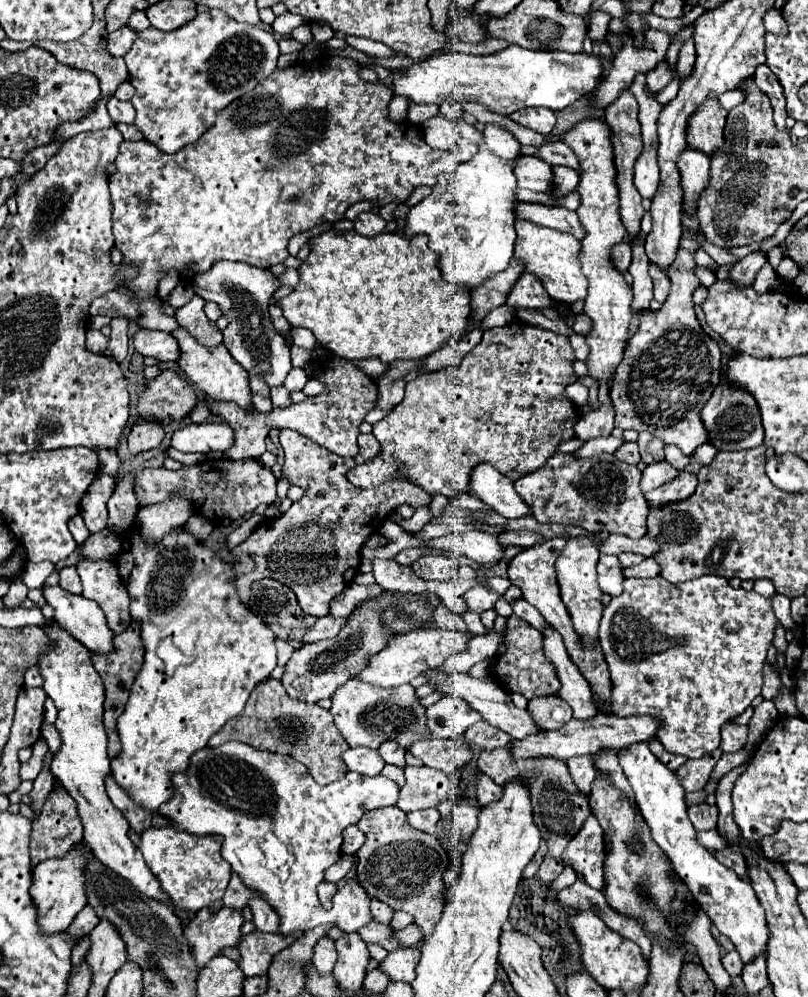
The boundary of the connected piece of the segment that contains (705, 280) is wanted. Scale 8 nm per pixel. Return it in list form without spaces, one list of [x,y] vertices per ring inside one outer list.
[[[697,266],[697,268],[695,268],[695,274],[697,274],[697,278],[699,278],[701,286],[705,286],[705,288],[709,288],[713,282],[717,282],[717,272],[715,272],[715,270],[711,270],[711,268]]]

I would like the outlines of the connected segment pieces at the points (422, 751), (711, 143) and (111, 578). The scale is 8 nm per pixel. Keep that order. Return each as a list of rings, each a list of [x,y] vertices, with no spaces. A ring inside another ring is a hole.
[[[421,740],[411,746],[411,754],[425,766],[437,768],[451,776],[453,770],[463,768],[471,758],[473,750],[465,740]]]
[[[709,98],[709,102],[693,114],[693,122],[689,124],[689,148],[713,158],[715,150],[725,146],[725,118],[727,112],[719,106],[717,98]]]
[[[79,560],[77,572],[83,582],[83,596],[95,600],[105,612],[109,628],[119,634],[131,624],[129,594],[121,586],[119,568],[111,560]]]

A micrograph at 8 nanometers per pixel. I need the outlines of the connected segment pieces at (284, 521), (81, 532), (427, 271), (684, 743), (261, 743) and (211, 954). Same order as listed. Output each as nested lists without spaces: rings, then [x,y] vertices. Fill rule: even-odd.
[[[287,428],[281,430],[279,438],[285,450],[285,464],[281,474],[289,484],[303,488],[305,494],[285,514],[271,522],[263,520],[245,542],[231,550],[235,556],[231,566],[237,574],[235,588],[241,602],[247,604],[251,584],[255,580],[275,578],[291,586],[305,614],[321,618],[329,614],[329,604],[335,600],[335,596],[341,594],[341,590],[359,574],[359,550],[363,542],[379,530],[381,522],[391,512],[395,512],[399,504],[407,502],[417,508],[421,504],[429,504],[431,496],[403,472],[397,474],[397,479],[387,480],[371,490],[357,488],[347,480],[349,470],[372,460],[380,453],[381,446],[372,433],[361,433],[358,436],[360,450],[355,458],[341,458],[325,448],[309,448],[309,438],[303,438],[301,434]],[[311,524],[319,526],[323,532],[321,540],[305,532],[305,528]]]
[[[77,514],[77,516],[73,516],[73,518],[69,520],[69,530],[71,530],[71,534],[73,534],[73,538],[75,538],[75,542],[77,542],[77,544],[85,542],[85,540],[87,540],[87,536],[91,534],[91,532],[87,530],[87,526],[85,526],[85,522],[83,522],[81,514]]]
[[[331,228],[321,236],[309,238],[309,246],[309,258],[297,268],[297,288],[289,296],[281,298],[277,306],[293,326],[311,330],[317,342],[335,356],[345,360],[379,358],[385,364],[397,358],[415,360],[439,350],[447,338],[461,336],[465,332],[467,318],[471,314],[469,290],[441,278],[437,256],[427,248],[425,234],[405,238],[397,232],[383,232],[373,238],[365,238],[355,230],[343,232]]]
[[[657,576],[657,578],[625,578],[623,580],[623,592],[619,596],[611,598],[611,602],[605,606],[601,626],[599,626],[599,646],[603,650],[605,662],[607,662],[609,672],[611,672],[611,682],[613,682],[613,690],[611,690],[613,714],[623,716],[623,718],[625,716],[635,716],[635,714],[647,714],[647,716],[657,718],[661,724],[655,732],[655,740],[659,740],[665,746],[667,752],[681,754],[681,756],[687,756],[687,758],[693,758],[693,760],[701,758],[703,754],[719,748],[721,726],[725,722],[729,722],[731,718],[737,718],[739,714],[743,714],[745,708],[753,702],[753,698],[757,694],[761,694],[761,686],[763,686],[761,670],[763,670],[763,662],[765,662],[765,656],[767,656],[767,648],[773,640],[775,626],[777,626],[777,618],[773,614],[769,598],[763,598],[755,590],[751,590],[751,592],[747,592],[743,588],[735,590],[725,578],[701,576],[697,580],[679,582],[679,584],[669,584],[661,576]]]
[[[265,680],[257,684],[243,712],[237,718],[231,718],[209,740],[209,746],[217,748],[225,742],[245,742],[257,750],[289,754],[291,758],[303,762],[309,768],[317,784],[329,784],[341,780],[347,774],[339,754],[345,752],[349,746],[335,728],[333,716],[325,708],[319,708],[317,704],[305,704],[289,698],[285,694],[285,688],[281,686],[281,680]]]
[[[207,908],[199,910],[183,928],[197,968],[203,970],[207,962],[223,952],[223,948],[233,948],[241,940],[241,912],[221,908],[215,914],[209,914]]]

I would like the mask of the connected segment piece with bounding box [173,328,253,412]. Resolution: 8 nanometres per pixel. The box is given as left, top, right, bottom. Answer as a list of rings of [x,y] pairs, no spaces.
[[[183,328],[175,330],[173,336],[177,338],[179,348],[181,348],[181,358],[179,358],[177,364],[189,376],[191,384],[195,386],[195,390],[199,390],[203,396],[207,396],[207,398],[211,398],[215,402],[235,402],[239,408],[243,408],[247,412],[253,410],[249,374],[245,374],[245,370],[241,370],[241,366],[237,366],[237,362],[233,362],[231,354],[225,350],[225,346],[215,346],[215,348],[201,346]]]

